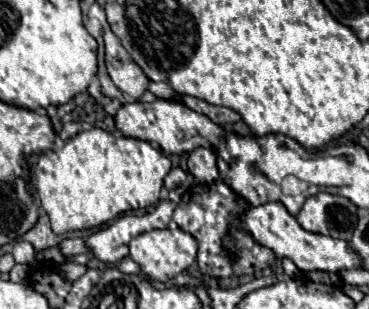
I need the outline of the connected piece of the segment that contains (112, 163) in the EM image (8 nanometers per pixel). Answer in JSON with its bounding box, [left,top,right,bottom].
[34,128,172,234]

